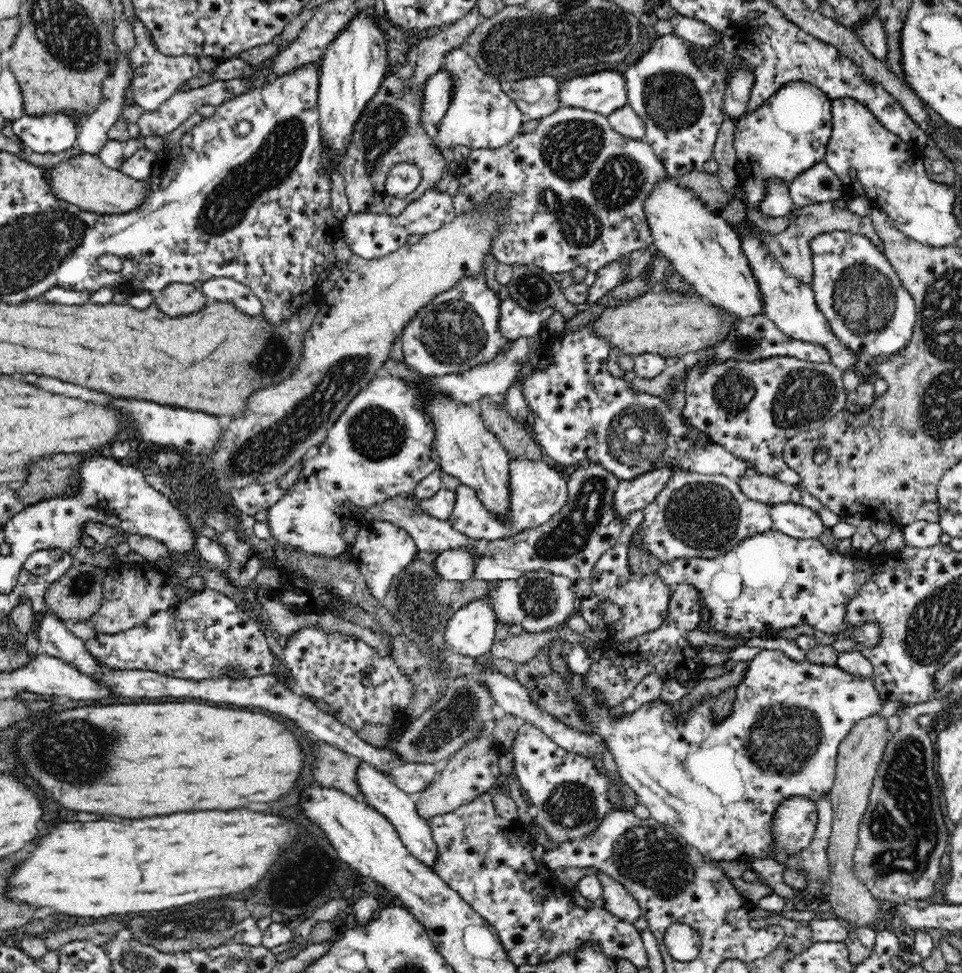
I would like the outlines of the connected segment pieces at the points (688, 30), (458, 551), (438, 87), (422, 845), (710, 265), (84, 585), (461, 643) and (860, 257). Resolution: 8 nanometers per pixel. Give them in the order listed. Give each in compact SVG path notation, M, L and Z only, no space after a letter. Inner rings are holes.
M678 14L678 16L670 18L670 24L674 35L692 42L698 47L708 48L721 41L721 34L704 22Z
M450 548L438 553L433 562L433 569L446 584L473 578L475 554L465 548Z
M441 69L425 82L421 99L421 124L427 131L432 131L446 114L453 80L449 72Z
M362 760L356 771L356 782L365 800L395 826L402 843L409 850L411 856L420 860L428 868L432 868L438 862L438 847L434 843L428 821L417 813L416 805L408 793L398 788L380 769Z
M664 177L658 181L643 202L646 222L659 253L664 255L672 264L683 280L692 287L692 290L722 310L736 318L763 314L762 293L758 288L751 268L742 250L741 240L733 227L718 212L712 212L692 190L678 185L673 177Z
M75 562L56 582L48 586L44 602L50 612L56 612L60 620L68 624L75 621L88 621L88 618L98 612L102 604L103 582L108 570Z
M487 595L483 598L476 598L466 606L459 608L445 626L444 637L447 648L462 656L479 658L487 654L495 642L496 625L498 624L492 603Z
M833 230L815 236L810 241L813 252L813 279L811 287L818 308L830 323L840 342L854 353L867 352L871 357L892 357L900 354L910 342L916 324L916 303L900 284L888 257L866 235Z

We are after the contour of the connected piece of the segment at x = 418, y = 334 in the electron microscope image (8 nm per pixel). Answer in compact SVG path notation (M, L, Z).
M484 274L461 278L455 287L441 292L423 306L403 328L405 364L426 378L459 374L489 364L510 341L498 329L500 304Z

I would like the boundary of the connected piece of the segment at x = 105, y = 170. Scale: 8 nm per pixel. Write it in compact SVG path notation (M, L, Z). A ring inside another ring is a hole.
M81 153L79 156L64 160L62 164L49 168L49 175L45 179L49 182L49 187L52 188L53 195L58 200L75 204L80 210L98 214L117 215L135 211L141 207L141 204L149 193L149 179L136 180L131 176L125 175L122 171L108 168L98 155L90 153Z

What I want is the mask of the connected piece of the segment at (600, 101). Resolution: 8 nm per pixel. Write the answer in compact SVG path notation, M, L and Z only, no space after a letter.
M613 69L572 77L559 84L560 106L576 107L608 116L628 104L626 79Z

